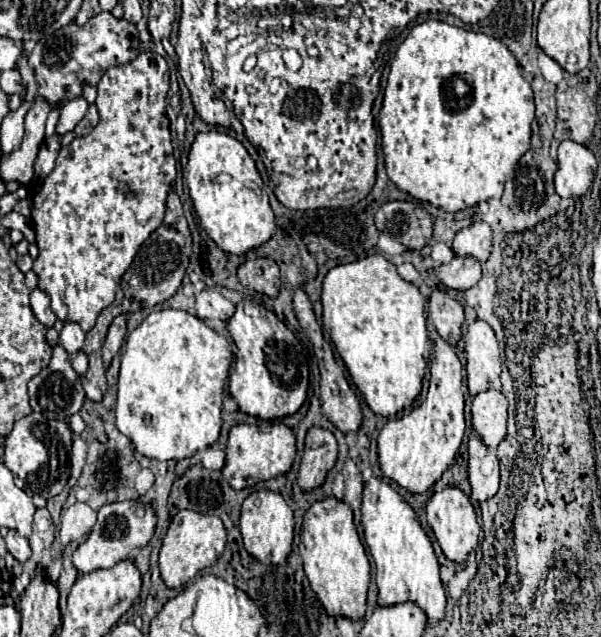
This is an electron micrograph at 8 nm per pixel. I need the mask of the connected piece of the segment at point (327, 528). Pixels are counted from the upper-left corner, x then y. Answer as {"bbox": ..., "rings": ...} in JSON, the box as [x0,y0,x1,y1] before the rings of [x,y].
{"bbox":[300,497,370,621],"rings":[[[326,497],[316,501],[306,513],[302,523],[302,549],[300,549],[304,571],[312,591],[322,601],[328,615],[344,615],[352,621],[362,619],[366,611],[366,593],[370,583],[370,563],[360,543],[352,509],[348,503]]]}

